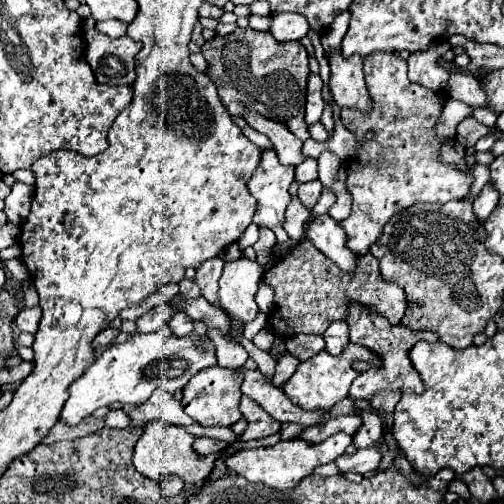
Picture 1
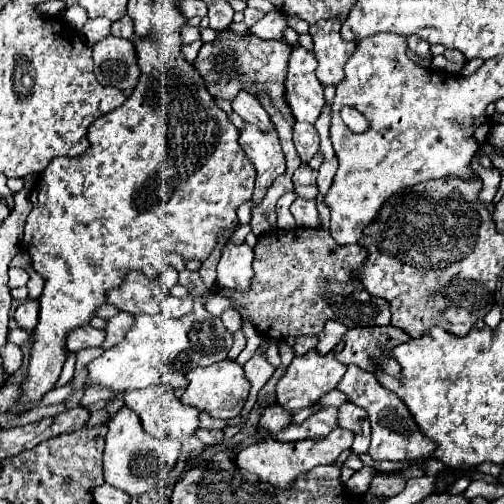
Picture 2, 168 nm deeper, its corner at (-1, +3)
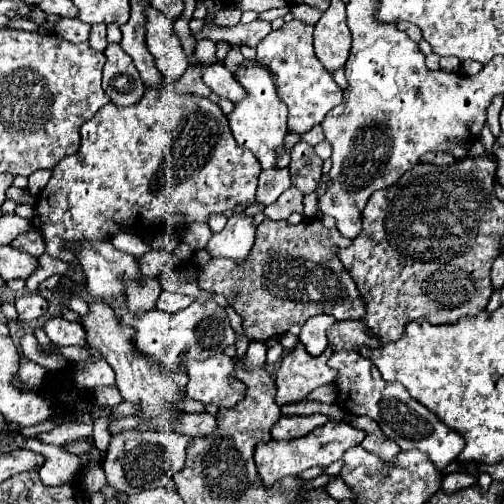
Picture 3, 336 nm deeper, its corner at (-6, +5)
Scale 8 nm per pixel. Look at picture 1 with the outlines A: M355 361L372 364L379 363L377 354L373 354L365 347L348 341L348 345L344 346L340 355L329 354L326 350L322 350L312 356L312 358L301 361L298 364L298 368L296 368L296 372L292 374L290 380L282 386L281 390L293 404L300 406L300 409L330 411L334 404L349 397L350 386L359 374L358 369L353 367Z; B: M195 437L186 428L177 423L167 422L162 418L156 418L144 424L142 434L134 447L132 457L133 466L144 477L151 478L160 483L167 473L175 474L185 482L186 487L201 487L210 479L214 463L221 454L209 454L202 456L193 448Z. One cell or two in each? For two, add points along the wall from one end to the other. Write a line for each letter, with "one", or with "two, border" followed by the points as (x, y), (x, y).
A: one
B: one

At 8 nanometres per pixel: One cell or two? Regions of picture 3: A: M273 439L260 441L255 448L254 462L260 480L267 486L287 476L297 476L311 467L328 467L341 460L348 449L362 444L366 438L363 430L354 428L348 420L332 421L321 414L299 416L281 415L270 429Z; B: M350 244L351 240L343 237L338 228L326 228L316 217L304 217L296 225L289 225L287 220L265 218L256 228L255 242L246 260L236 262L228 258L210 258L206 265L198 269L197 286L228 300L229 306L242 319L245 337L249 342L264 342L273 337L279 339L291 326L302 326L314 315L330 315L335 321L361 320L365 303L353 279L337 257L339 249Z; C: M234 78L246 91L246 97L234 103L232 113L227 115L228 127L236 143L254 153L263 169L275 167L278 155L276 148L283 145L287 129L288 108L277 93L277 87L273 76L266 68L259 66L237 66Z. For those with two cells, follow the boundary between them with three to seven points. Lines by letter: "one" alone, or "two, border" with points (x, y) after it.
A: two, border (331, 420), (316, 426), (302, 436), (295, 438), (273, 438)
B: one
C: one

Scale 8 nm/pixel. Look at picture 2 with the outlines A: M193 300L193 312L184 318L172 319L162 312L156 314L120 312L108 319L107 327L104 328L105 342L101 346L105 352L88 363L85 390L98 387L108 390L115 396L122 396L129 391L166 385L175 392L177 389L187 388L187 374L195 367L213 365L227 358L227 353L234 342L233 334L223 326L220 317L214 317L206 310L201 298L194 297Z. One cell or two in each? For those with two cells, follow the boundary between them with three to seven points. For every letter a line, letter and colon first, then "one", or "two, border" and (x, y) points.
A: two, border (135, 314), (134, 322), (122, 339), (105, 350)

